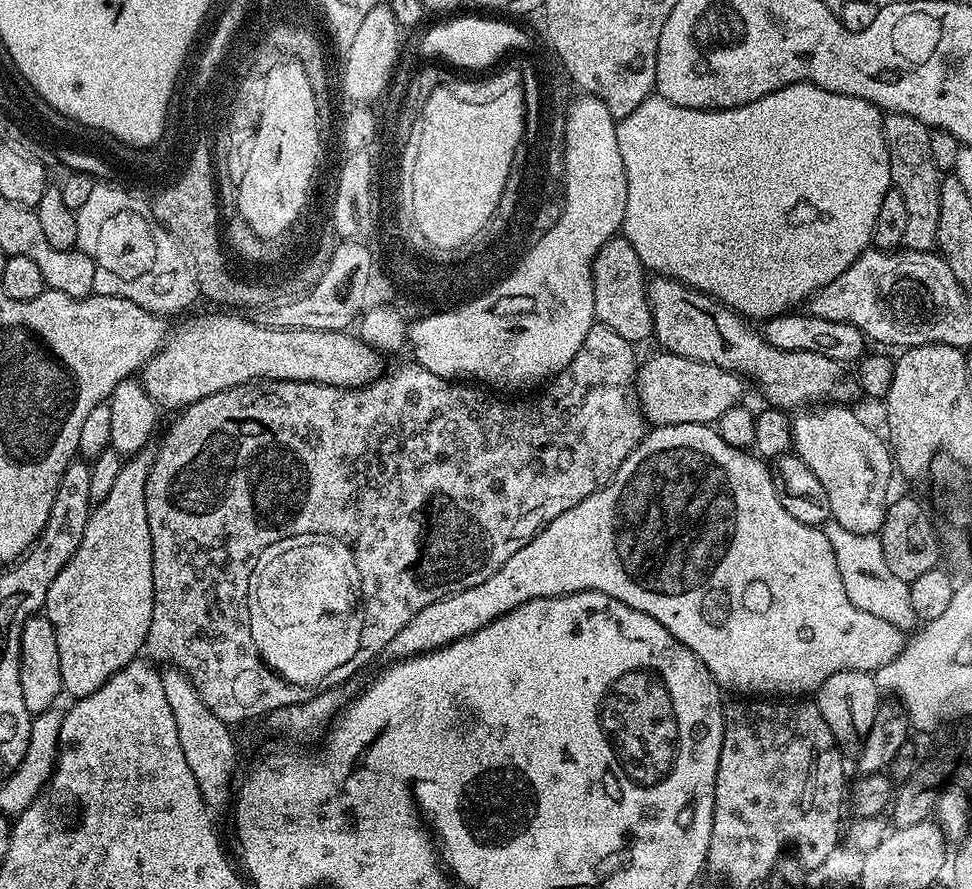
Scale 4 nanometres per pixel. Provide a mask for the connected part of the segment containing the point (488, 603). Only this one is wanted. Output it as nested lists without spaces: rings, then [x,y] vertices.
[[[661,424],[645,435],[639,446],[622,462],[622,466],[618,466],[606,487],[578,502],[578,506],[558,514],[558,518],[551,520],[529,544],[522,546],[522,550],[518,550],[518,554],[514,554],[510,562],[490,574],[486,582],[478,582],[478,586],[470,586],[438,602],[430,602],[430,606],[418,610],[418,614],[414,614],[414,618],[410,618],[410,622],[406,622],[406,626],[402,626],[402,630],[398,630],[392,640],[387,641],[386,647],[392,658],[421,656],[424,652],[434,652],[463,636],[477,632],[491,620],[497,620],[502,614],[522,606],[522,602],[547,596],[567,596],[569,592],[610,594],[610,598],[618,598],[618,602],[626,602],[626,606],[650,614],[650,618],[657,620],[675,640],[682,642],[682,646],[689,648],[704,663],[721,689],[733,688],[736,691],[733,693],[744,698],[800,698],[805,694],[815,693],[822,682],[826,682],[826,678],[839,672],[875,674],[880,667],[894,662],[906,643],[905,629],[859,609],[847,597],[838,562],[835,561],[835,551],[831,549],[825,529],[798,522],[798,518],[792,517],[782,507],[774,490],[773,469],[761,457],[751,451],[730,446],[715,427],[706,424]]]

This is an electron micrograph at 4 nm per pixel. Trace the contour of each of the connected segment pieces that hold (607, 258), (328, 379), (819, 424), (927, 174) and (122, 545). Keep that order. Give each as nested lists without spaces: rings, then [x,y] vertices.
[[[623,234],[610,237],[602,246],[602,250],[598,250],[592,263],[592,285],[594,310],[599,323],[610,326],[614,334],[622,334],[622,338],[633,342],[653,335],[646,269],[638,258],[634,246],[630,246],[630,242]]]
[[[216,310],[213,316],[196,316],[188,320],[176,333],[169,335],[163,346],[142,365],[142,383],[157,405],[183,409],[210,394],[218,394],[227,388],[249,382],[266,380],[313,380],[316,384],[333,384],[335,388],[363,388],[365,384],[385,375],[385,358],[364,338],[345,330],[300,330],[298,328],[274,328],[267,323],[255,324],[243,320],[243,315]]]
[[[816,406],[791,417],[792,447],[814,470],[830,498],[832,520],[854,534],[879,533],[890,503],[888,483],[894,477],[894,461],[883,439],[880,440],[851,412],[848,406]]]
[[[897,112],[883,117],[885,142],[889,152],[891,187],[902,194],[906,206],[906,234],[903,247],[919,252],[931,252],[936,248],[938,234],[938,202],[940,201],[941,173],[930,154],[930,129],[918,118],[910,118]]]
[[[145,450],[143,452],[137,452],[135,456],[127,457],[121,463],[120,469],[118,470],[118,478],[114,478],[114,486],[111,487],[110,494],[106,494],[106,498],[102,498],[102,502],[95,505],[90,515],[88,515],[86,530],[82,533],[82,542],[78,542],[78,550],[74,550],[70,562],[66,562],[66,566],[62,566],[58,578],[54,578],[54,582],[46,594],[43,611],[58,634],[58,663],[62,665],[64,692],[67,695],[72,695],[72,698],[94,694],[94,690],[98,690],[98,686],[106,683],[115,672],[122,670],[131,660],[137,659],[141,655],[144,647],[144,639],[150,630],[152,611],[154,610],[154,566],[152,565],[150,522],[146,518],[146,494],[144,491],[146,490],[146,478],[152,469],[152,457],[153,453]]]

